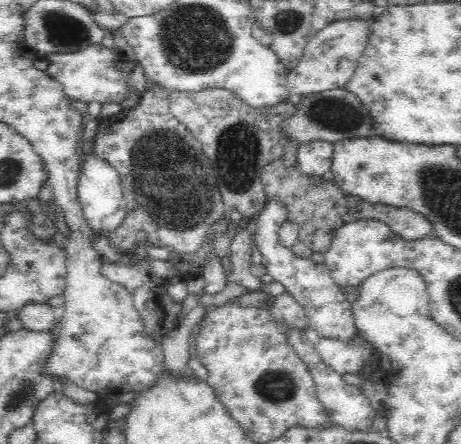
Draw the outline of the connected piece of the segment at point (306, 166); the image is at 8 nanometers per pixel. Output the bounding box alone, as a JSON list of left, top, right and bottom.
[295,140,333,175]

